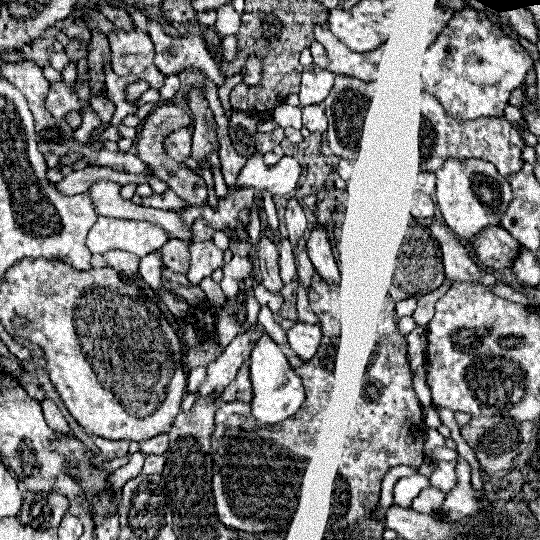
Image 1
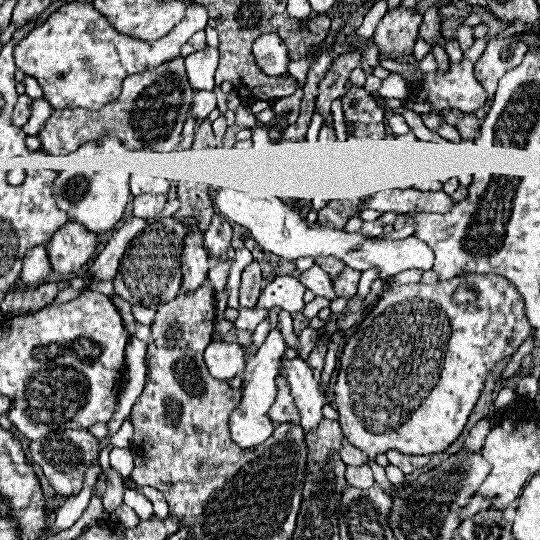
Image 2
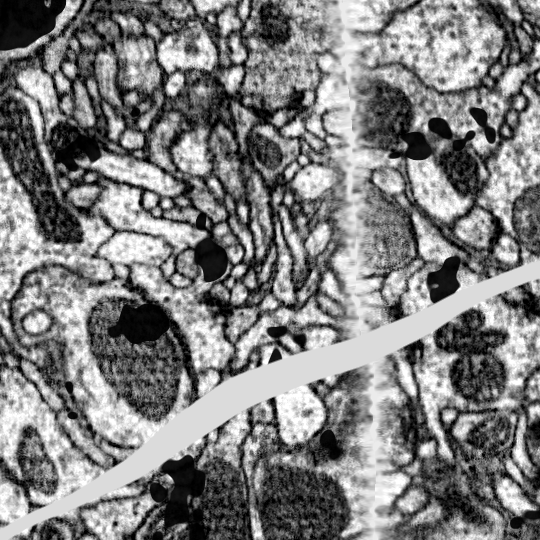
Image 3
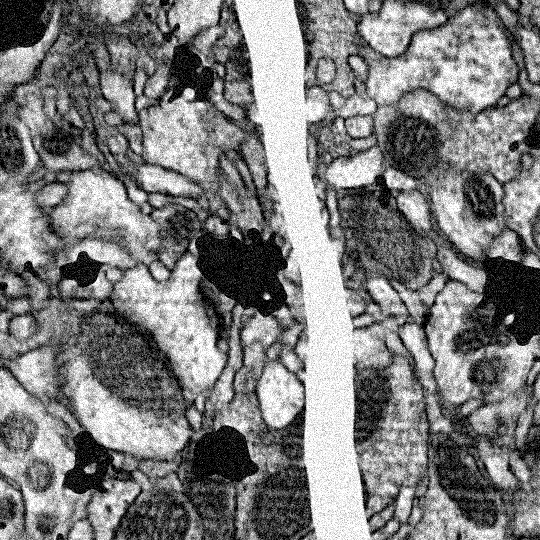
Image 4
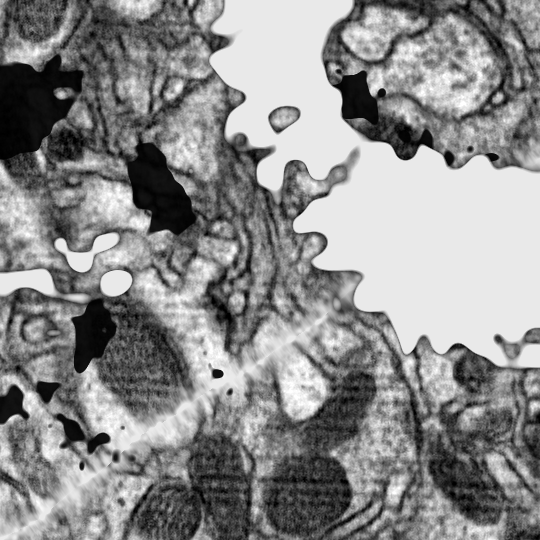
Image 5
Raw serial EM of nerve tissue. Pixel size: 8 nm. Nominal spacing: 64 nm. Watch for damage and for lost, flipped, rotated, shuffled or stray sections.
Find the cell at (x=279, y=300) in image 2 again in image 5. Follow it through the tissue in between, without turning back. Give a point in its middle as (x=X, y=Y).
(x=236, y=304)

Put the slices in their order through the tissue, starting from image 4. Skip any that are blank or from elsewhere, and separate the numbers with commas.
4, 5, 3, 1, 2

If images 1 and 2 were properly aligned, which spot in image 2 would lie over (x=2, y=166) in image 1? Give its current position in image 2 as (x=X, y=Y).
(x=517, y=182)

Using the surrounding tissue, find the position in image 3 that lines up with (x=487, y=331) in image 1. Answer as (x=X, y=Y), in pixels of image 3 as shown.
(x=472, y=325)

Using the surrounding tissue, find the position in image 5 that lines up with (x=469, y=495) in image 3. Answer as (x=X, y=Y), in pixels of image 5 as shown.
(x=470, y=485)

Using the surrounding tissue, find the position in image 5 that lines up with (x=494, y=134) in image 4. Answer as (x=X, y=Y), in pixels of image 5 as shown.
(x=479, y=140)

